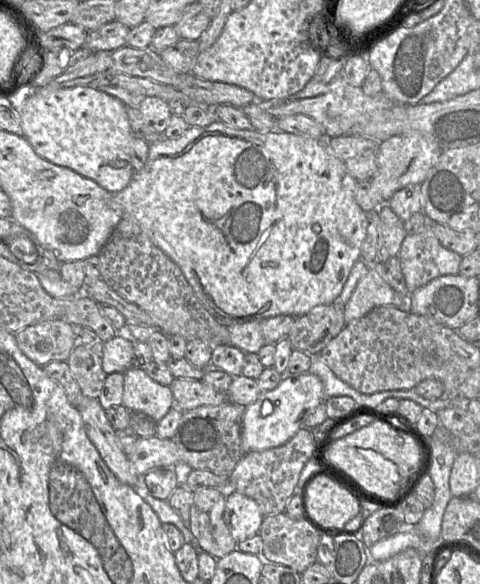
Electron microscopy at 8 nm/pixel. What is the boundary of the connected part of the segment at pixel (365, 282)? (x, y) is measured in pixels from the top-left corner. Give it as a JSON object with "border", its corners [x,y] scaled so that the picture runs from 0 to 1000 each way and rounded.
{"border":[[[767,455],[767,464],[750,476],[719,521],[721,557],[790,524],[823,524],[833,531],[856,534],[854,505],[838,507],[821,498],[777,459]]]}

